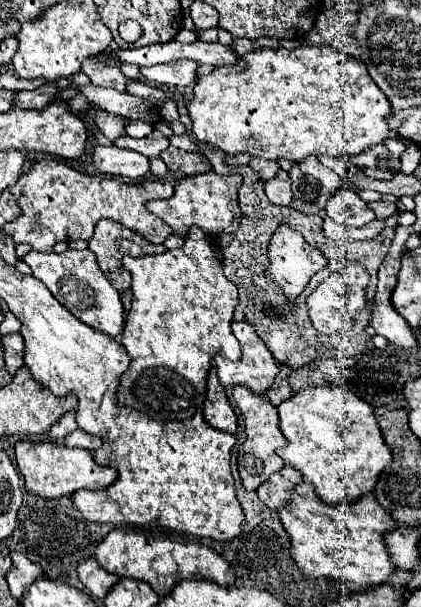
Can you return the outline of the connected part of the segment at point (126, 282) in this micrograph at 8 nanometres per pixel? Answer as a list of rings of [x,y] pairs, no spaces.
[[[99,220],[95,234],[89,240],[89,250],[95,252],[101,270],[107,274],[109,282],[119,290],[129,290],[131,274],[123,268],[123,254],[145,256],[163,254],[167,248],[163,244],[151,244],[133,230],[127,230],[115,220]]]

